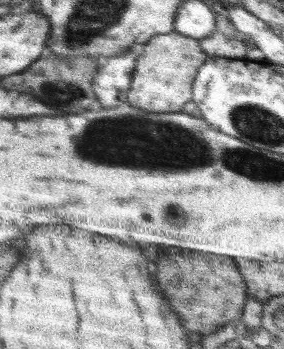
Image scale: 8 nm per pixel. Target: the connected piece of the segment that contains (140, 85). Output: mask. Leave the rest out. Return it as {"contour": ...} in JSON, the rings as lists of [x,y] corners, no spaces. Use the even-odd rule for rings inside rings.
{"contour":[[[174,30],[153,36],[144,44],[144,52],[136,60],[136,74],[132,74],[127,103],[150,112],[182,111],[183,106],[192,101],[192,84],[196,72],[208,59],[200,47],[199,39],[184,36]]]}

